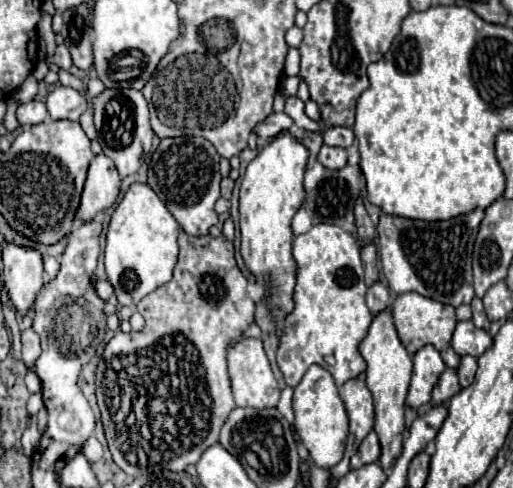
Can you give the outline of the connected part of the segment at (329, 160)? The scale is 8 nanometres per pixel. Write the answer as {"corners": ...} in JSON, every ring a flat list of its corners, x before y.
{"corners":[[322,145,320,153,318,153,318,161,326,169,342,169,346,165,346,157,348,157,348,153,344,149,328,147,328,145]]}

